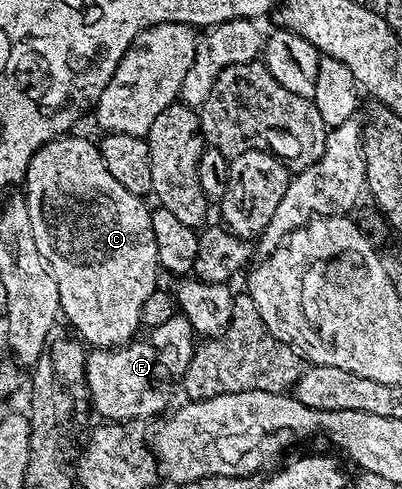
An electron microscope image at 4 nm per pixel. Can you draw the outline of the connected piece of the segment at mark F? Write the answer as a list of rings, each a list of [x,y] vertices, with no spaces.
[[[177,313],[174,317],[170,317],[170,321],[165,321],[164,324],[158,325],[157,327],[151,328],[147,332],[148,336],[145,339],[140,339],[141,337],[133,338],[130,342],[126,343],[122,347],[117,348],[95,348],[91,350],[86,357],[85,360],[85,375],[88,379],[88,390],[89,390],[89,398],[94,411],[98,411],[107,422],[121,422],[125,423],[127,421],[148,421],[151,415],[156,415],[160,410],[163,409],[164,406],[168,403],[168,394],[171,393],[172,387],[168,383],[174,382],[174,384],[183,376],[183,373],[188,365],[190,365],[190,357],[192,356],[192,352],[194,350],[194,342],[192,343],[192,339],[194,340],[194,332],[192,326],[188,324],[188,319],[182,315]]]

